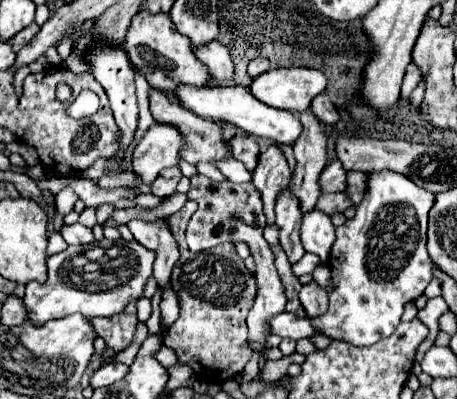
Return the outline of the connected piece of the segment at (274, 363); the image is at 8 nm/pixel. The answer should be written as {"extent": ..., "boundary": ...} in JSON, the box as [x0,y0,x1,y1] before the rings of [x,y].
{"extent":[261,352,306,382],"boundary":[[[295,352],[289,356],[283,356],[281,360],[267,360],[265,366],[261,368],[261,378],[267,382],[275,382],[283,376],[287,376],[287,368],[293,363],[303,364],[306,357]]]}

